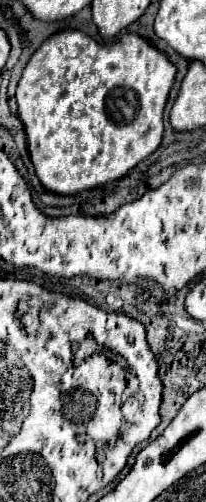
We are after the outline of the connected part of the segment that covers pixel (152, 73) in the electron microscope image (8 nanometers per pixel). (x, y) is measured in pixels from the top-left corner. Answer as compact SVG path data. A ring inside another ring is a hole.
M67 29L51 35L29 59L17 85L19 119L25 127L29 155L43 187L57 195L101 187L121 179L161 143L163 111L175 79L175 65L147 39L127 33L119 41L99 45L89 35Z

